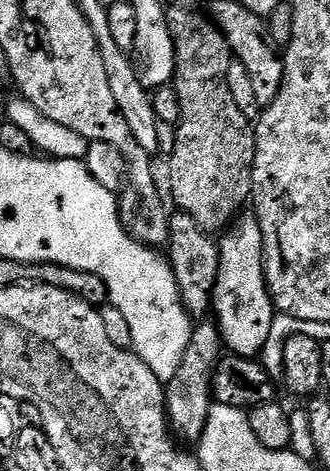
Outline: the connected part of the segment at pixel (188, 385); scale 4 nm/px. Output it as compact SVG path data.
M207 321L198 323L192 329L189 347L182 357L181 367L165 388L166 411L172 431L182 441L187 440L192 444L200 441L203 435L213 405L214 369L219 365L225 348L218 325L214 321Z

